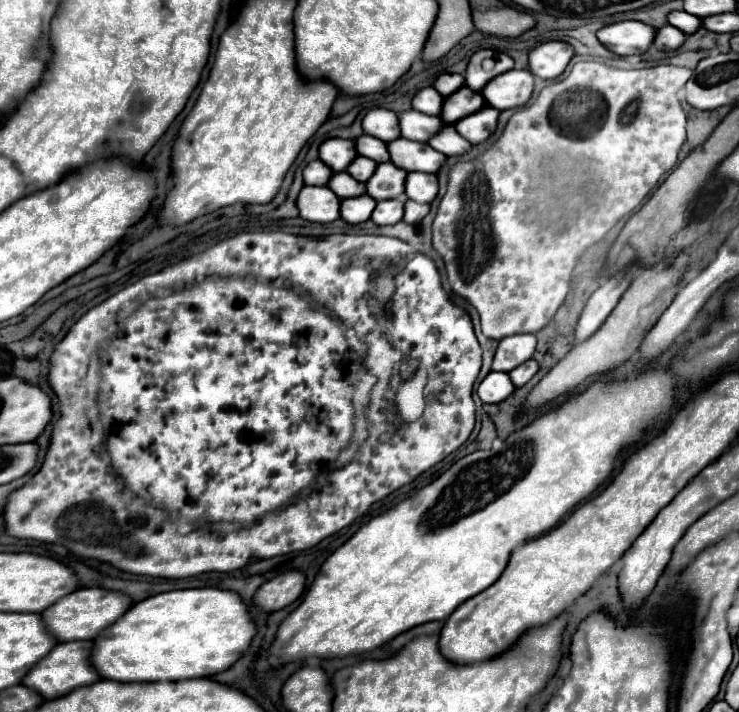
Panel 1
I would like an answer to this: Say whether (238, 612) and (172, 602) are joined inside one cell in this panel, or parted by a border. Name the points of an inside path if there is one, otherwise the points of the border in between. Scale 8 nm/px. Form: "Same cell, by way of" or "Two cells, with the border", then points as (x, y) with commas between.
Same cell, by way of (184, 611)

